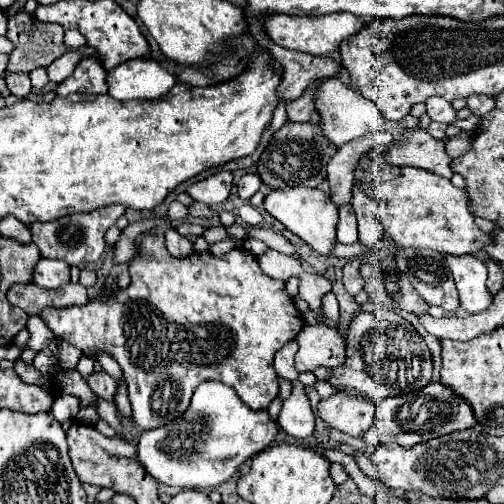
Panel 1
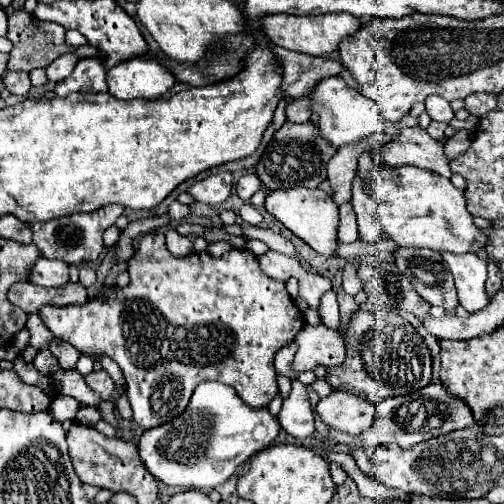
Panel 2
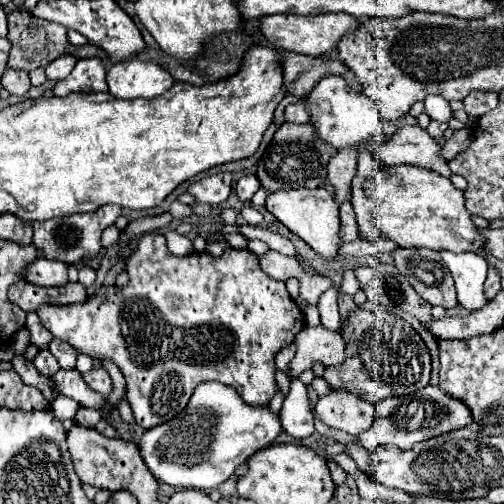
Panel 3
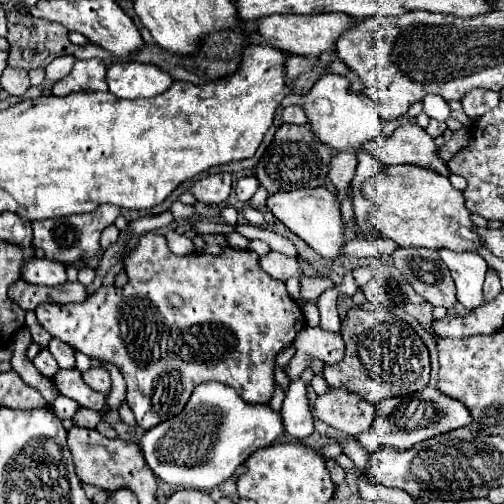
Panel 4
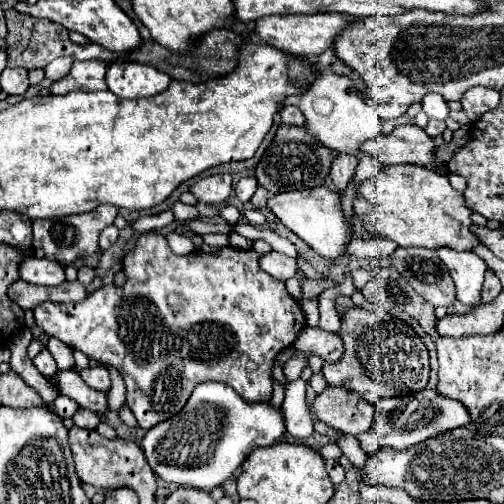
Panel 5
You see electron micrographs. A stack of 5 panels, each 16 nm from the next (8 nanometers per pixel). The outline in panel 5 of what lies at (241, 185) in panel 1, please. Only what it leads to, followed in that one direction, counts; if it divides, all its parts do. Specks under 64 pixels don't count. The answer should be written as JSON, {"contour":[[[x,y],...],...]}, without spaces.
{"contour":[[[242,178],[238,184],[236,184],[236,196],[240,202],[248,202],[256,190],[256,178]]]}

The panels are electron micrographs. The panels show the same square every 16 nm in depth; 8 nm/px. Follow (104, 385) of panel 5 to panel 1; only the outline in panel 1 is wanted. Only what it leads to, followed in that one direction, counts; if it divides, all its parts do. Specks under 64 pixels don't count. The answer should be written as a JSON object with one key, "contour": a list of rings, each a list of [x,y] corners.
{"contour":[[[104,370],[92,372],[92,374],[86,378],[86,382],[88,382],[88,386],[90,386],[100,398],[112,400],[112,396],[114,396],[114,392],[116,392],[116,382],[114,382]]]}

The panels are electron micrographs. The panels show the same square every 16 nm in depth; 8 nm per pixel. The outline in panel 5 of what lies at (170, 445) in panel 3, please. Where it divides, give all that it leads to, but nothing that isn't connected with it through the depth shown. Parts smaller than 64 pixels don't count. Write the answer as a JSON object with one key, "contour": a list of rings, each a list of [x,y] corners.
{"contour":[[[202,382],[194,388],[180,414],[146,432],[142,450],[154,474],[168,484],[210,492],[228,480],[254,448],[276,444],[284,434],[282,408],[270,402],[248,402],[220,382]]]}

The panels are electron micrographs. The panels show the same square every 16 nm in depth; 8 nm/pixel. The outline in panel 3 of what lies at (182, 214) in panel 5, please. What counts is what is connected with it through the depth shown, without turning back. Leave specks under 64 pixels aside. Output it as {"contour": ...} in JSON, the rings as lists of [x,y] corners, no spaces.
{"contour":[[[172,202],[172,206],[169,208],[170,214],[174,220],[182,220],[182,218],[190,218],[192,214],[194,214],[194,210],[192,210],[192,206],[186,206],[186,204],[182,204],[182,202]]]}

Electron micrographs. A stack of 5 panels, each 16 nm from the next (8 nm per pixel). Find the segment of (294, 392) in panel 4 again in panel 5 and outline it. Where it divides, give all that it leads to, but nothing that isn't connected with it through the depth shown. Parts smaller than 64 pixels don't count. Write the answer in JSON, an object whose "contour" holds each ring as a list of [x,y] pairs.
{"contour":[[[302,378],[292,380],[284,386],[284,418],[286,418],[286,432],[294,438],[302,440],[308,438],[312,428],[312,416],[306,406],[306,382]]]}

